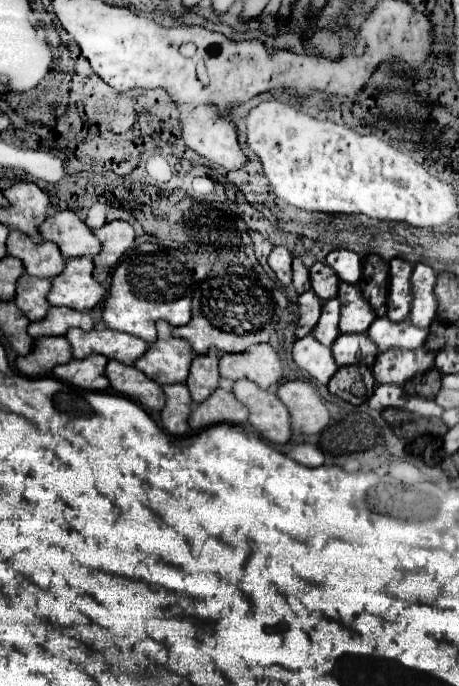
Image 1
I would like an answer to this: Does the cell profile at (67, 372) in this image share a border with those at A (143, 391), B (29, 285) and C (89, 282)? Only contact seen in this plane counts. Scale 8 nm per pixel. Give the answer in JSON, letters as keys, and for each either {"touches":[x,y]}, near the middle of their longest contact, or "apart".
{"A":{"touches":[106,375]},"B":"apart","C":"apart"}

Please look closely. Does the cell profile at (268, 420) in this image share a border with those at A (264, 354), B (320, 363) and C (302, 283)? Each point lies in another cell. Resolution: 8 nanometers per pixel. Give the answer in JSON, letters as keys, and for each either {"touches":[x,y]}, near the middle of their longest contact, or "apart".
{"A":{"touches":[254,383]},"B":"apart","C":"apart"}

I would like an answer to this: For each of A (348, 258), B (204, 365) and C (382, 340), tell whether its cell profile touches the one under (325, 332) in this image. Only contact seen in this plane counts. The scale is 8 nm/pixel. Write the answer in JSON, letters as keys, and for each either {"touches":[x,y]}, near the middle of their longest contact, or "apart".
{"A":"apart","B":"apart","C":"apart"}

